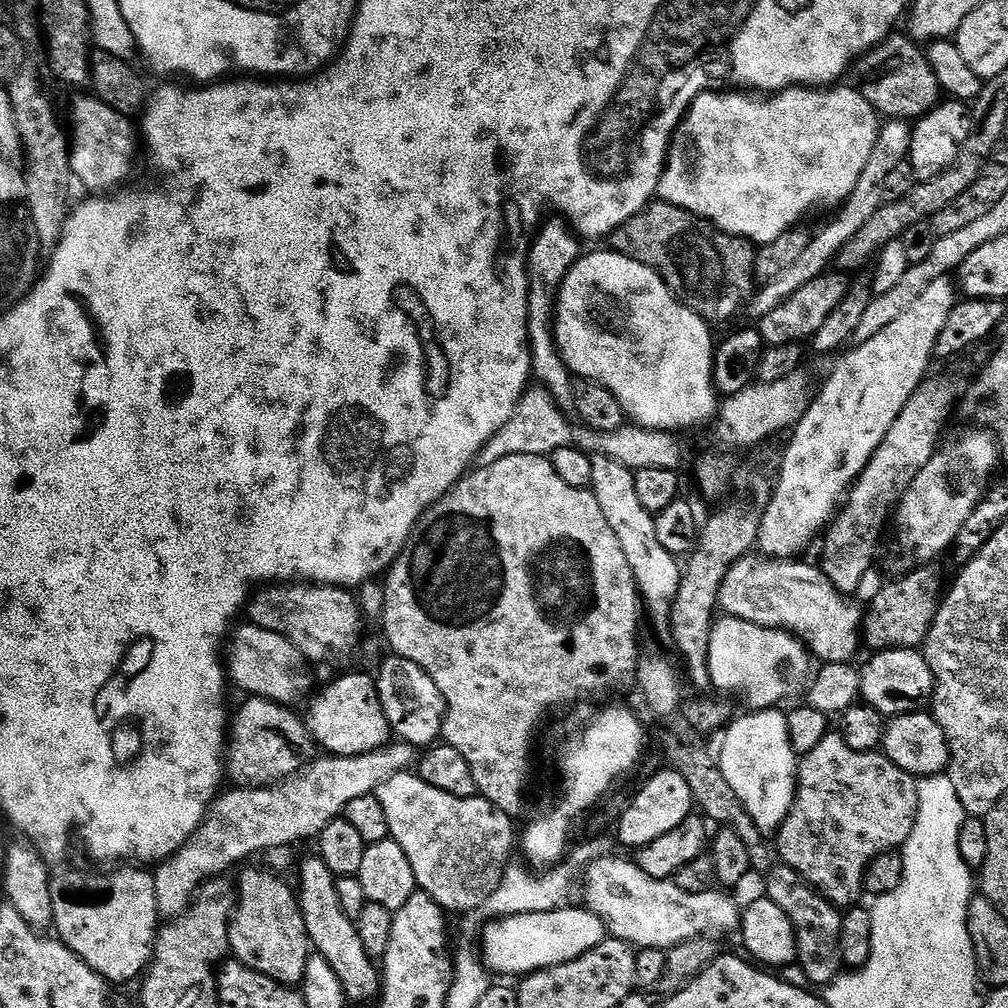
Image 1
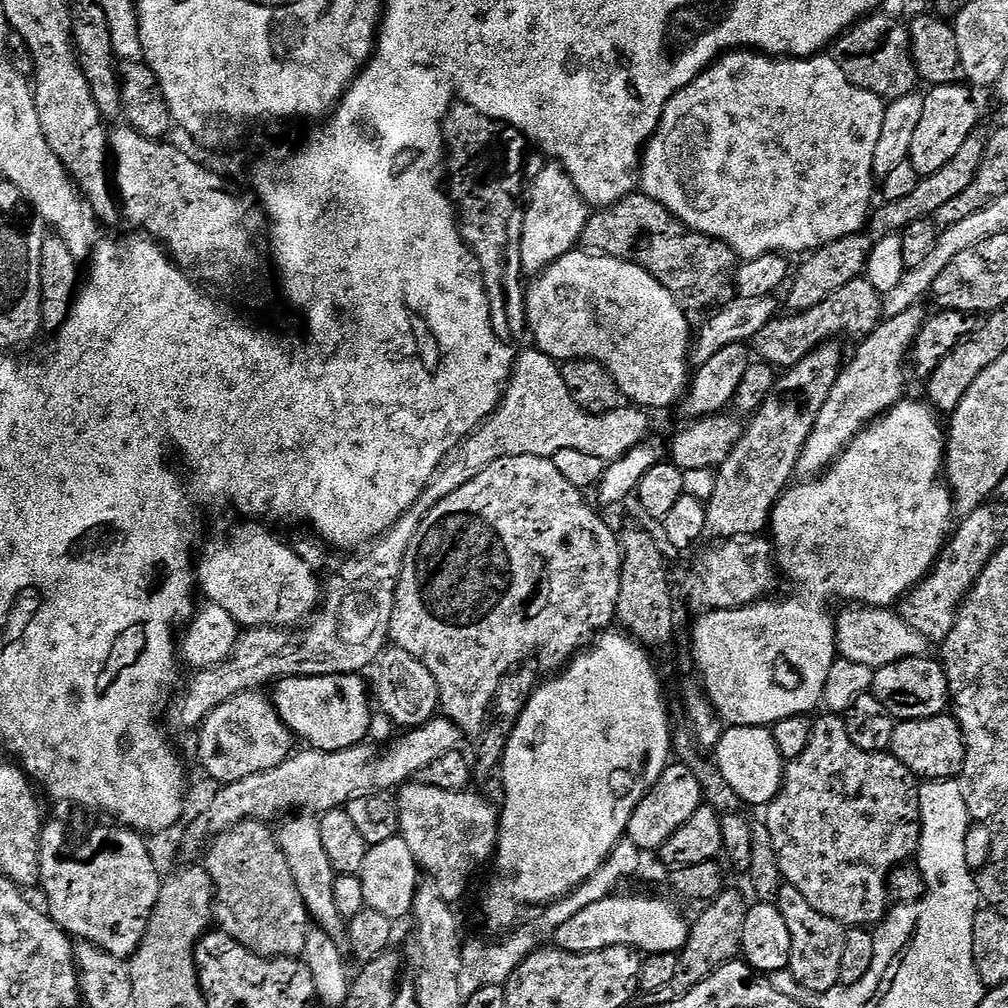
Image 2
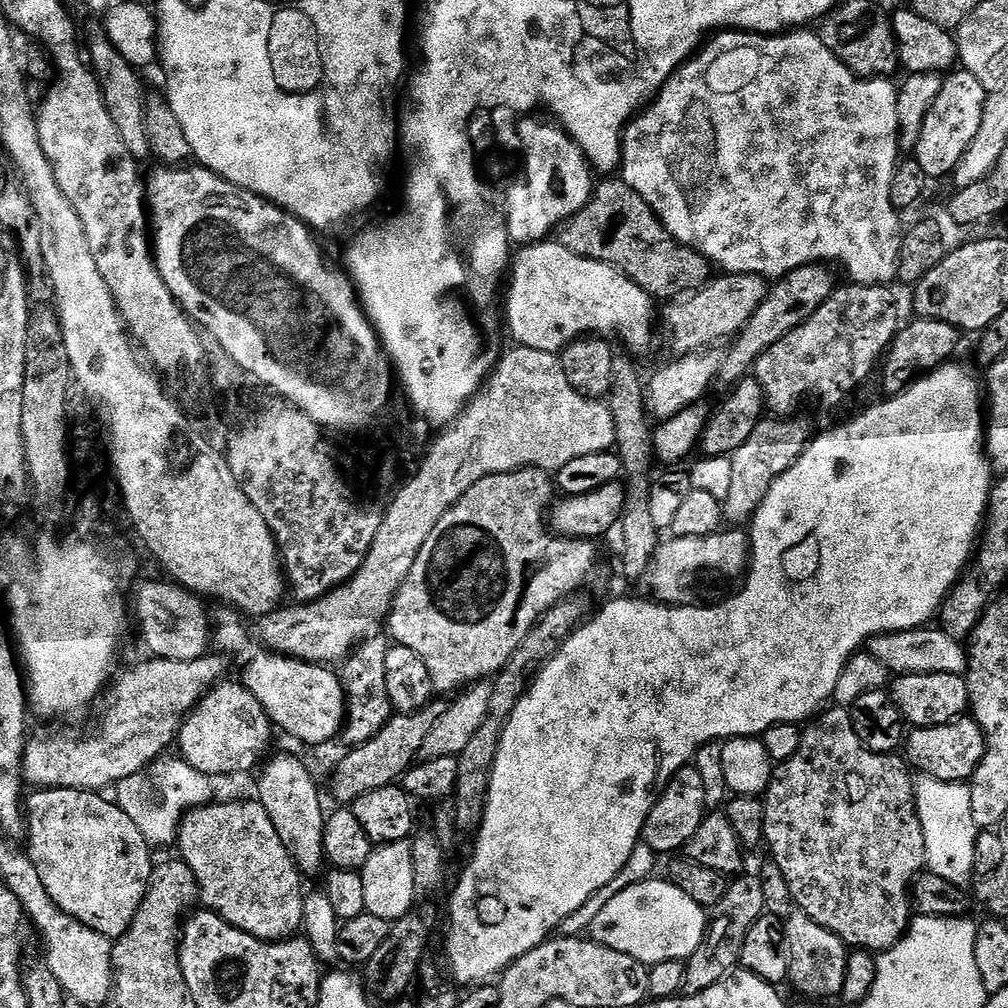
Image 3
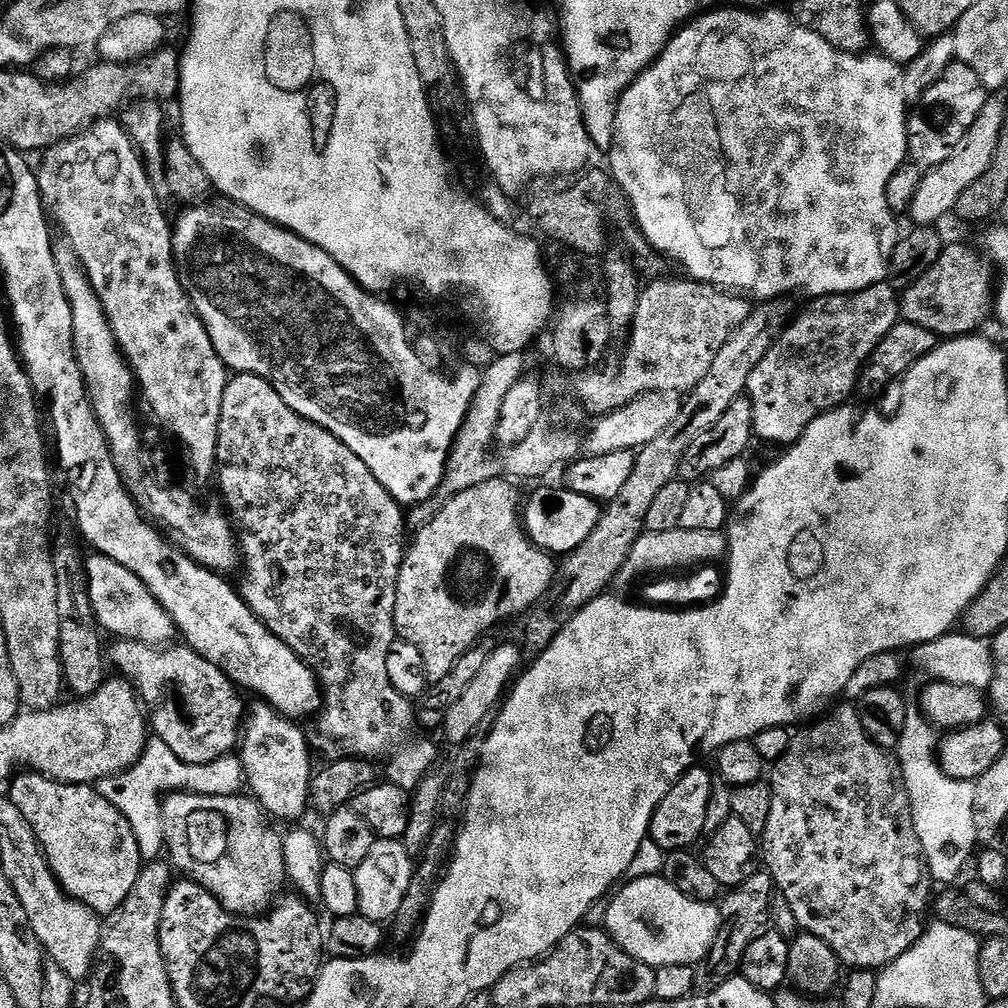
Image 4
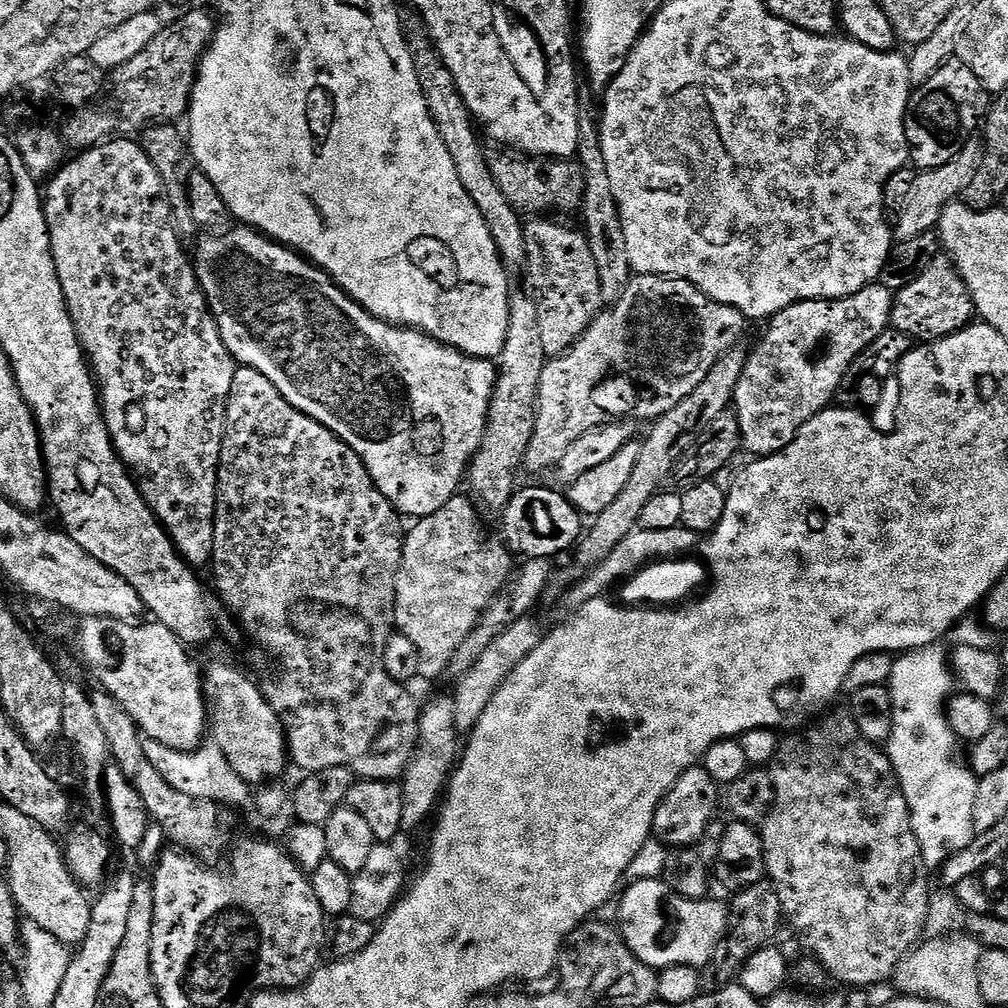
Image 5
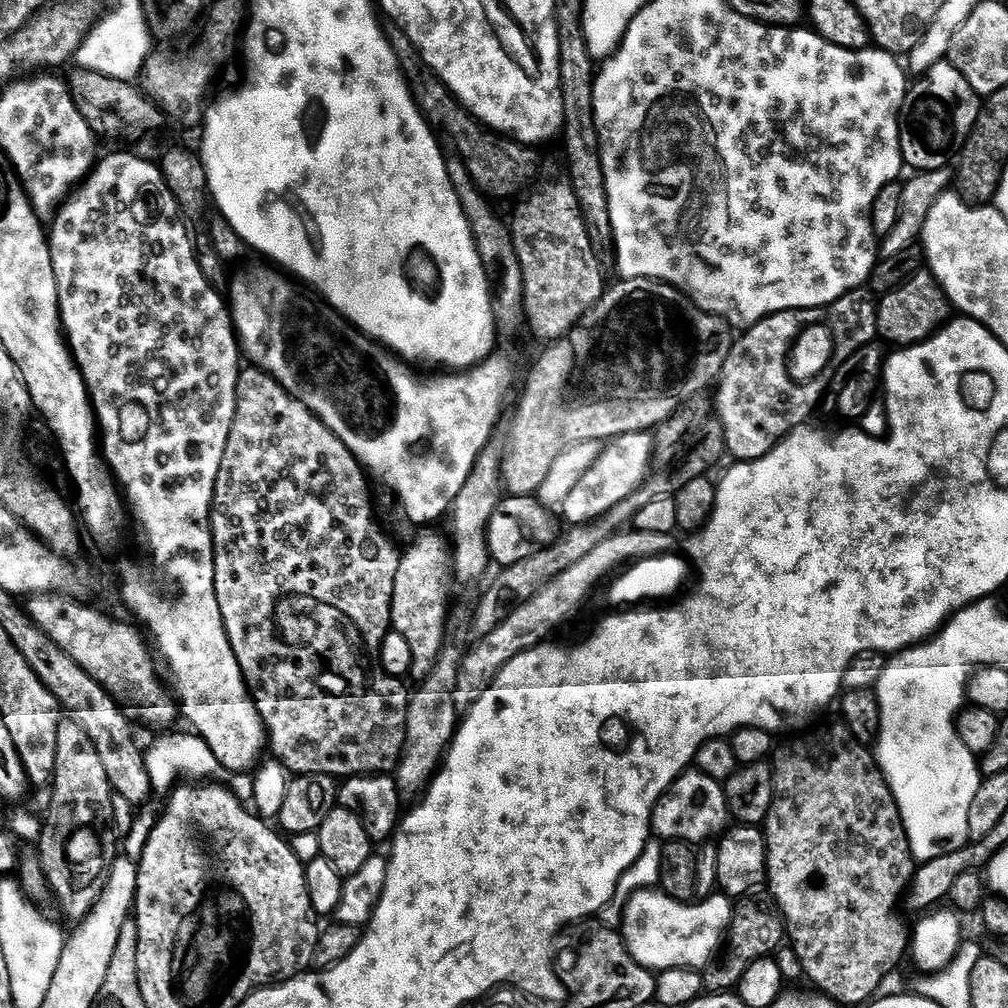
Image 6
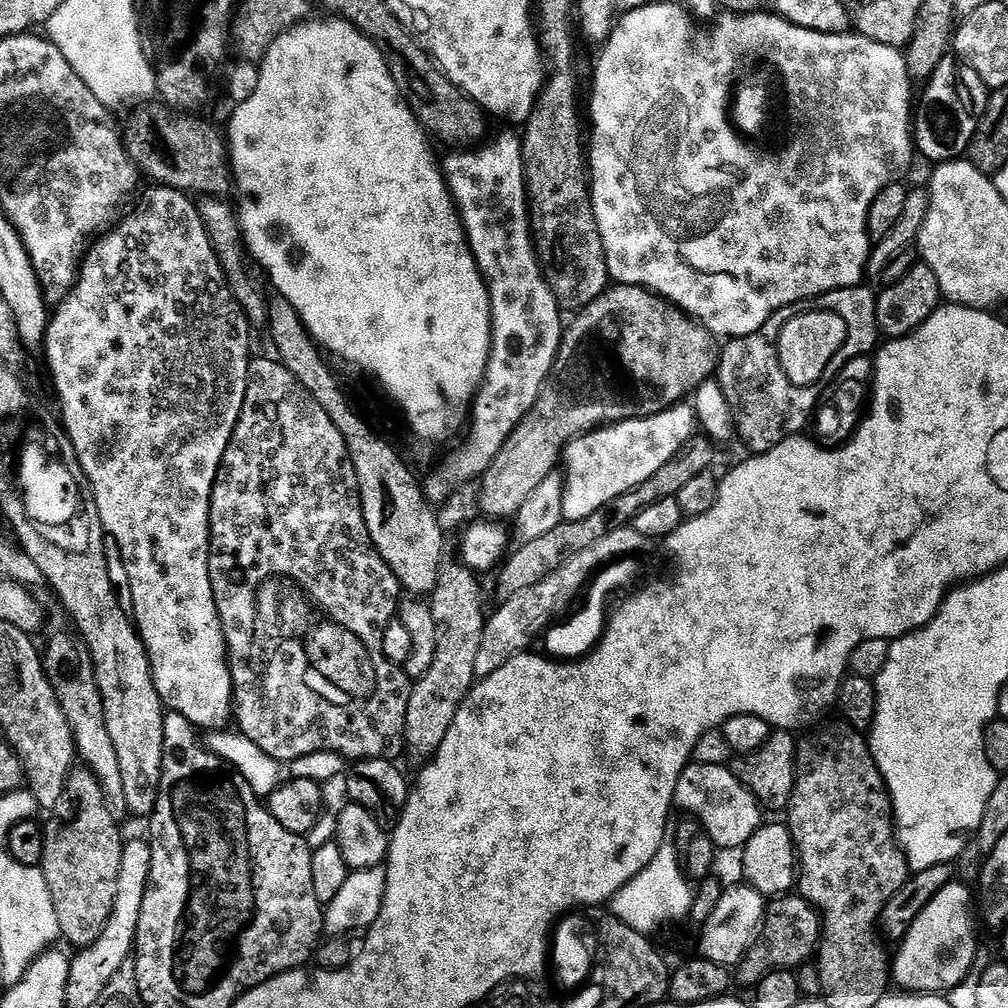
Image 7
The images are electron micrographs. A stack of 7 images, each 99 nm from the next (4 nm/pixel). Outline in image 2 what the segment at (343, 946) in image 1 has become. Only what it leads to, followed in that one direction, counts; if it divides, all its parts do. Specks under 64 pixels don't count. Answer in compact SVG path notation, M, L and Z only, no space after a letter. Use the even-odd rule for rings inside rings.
M296 814L281 824L284 825L281 826L280 832L278 828L280 849L282 854L286 854L286 862L290 862L294 886L298 886L302 902L306 902L311 923L328 934L334 943L343 945L346 940L346 919L338 912L337 903L334 902L334 886L338 873L334 870L334 866L330 866L330 858L326 855L319 819L312 814Z

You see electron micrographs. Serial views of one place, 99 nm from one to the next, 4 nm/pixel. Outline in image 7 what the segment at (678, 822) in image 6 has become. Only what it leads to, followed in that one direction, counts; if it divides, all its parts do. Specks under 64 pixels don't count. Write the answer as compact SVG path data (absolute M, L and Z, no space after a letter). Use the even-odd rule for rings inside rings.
M695 762L678 778L674 789L677 809L689 812L691 819L708 833L717 849L743 849L744 843L753 836L762 823L762 809L756 799L740 784L731 767L725 765L702 765Z

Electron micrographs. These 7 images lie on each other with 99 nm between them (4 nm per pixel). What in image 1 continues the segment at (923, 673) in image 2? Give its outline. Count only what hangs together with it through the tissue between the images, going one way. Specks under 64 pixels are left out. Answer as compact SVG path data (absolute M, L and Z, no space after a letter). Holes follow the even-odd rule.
M889 648L877 651L875 655L877 656L868 665L860 668L860 695L863 703L877 708L886 718L901 716L907 712L918 712L931 705L932 694L936 690L936 678L923 651L915 648Z

